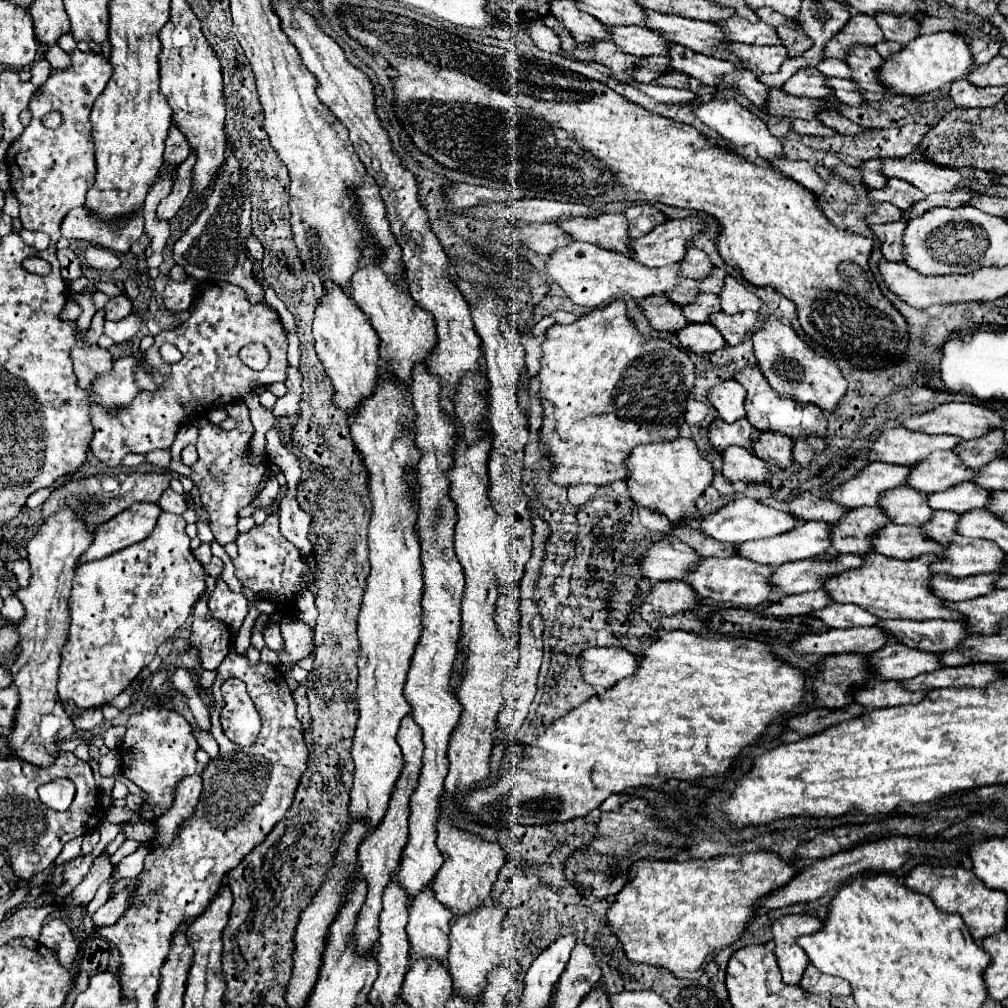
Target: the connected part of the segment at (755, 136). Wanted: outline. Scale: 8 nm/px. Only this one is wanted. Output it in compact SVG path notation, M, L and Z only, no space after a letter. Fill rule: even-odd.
M710 99L704 101L694 115L706 123L710 129L714 129L716 133L720 133L728 143L732 143L734 147L746 147L746 145L754 145L758 157L762 157L764 161L774 161L774 159L782 159L784 151L782 151L782 141L778 137L774 137L766 123L762 119L758 119L754 113L750 113L746 107L738 105L736 101L726 101L726 99Z

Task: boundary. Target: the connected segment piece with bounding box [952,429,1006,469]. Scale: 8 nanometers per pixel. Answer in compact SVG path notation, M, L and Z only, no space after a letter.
M992 429L988 431L988 435L982 435L980 439L970 439L970 441L962 441L960 447L954 447L952 451L956 451L956 455L960 455L960 461L966 467L982 467L986 463L990 463L992 459L998 457L998 451L1006 445L1002 429Z

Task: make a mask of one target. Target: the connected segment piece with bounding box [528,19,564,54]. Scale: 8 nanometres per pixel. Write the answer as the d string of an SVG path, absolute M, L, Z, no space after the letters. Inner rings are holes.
M542 19L532 21L528 25L529 36L535 45L551 54L564 53L560 49L560 40L554 31L543 23Z

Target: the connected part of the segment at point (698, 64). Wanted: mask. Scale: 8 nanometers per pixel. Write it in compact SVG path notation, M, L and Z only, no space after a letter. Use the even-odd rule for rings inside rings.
M668 43L668 57L670 57L674 71L680 71L688 77L694 77L694 79L702 81L704 85L714 85L718 75L736 71L736 67L728 61L708 57L702 53L694 53L692 49L682 47L678 43Z

